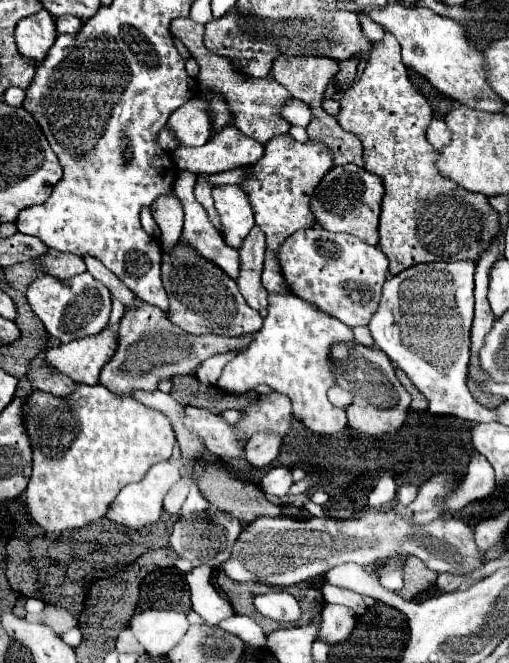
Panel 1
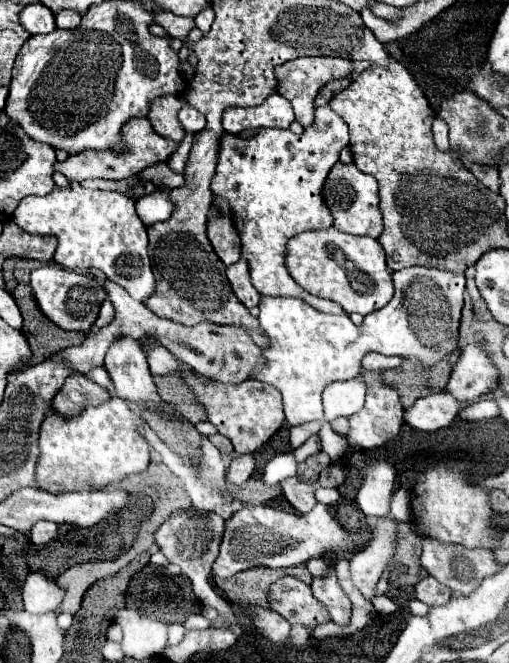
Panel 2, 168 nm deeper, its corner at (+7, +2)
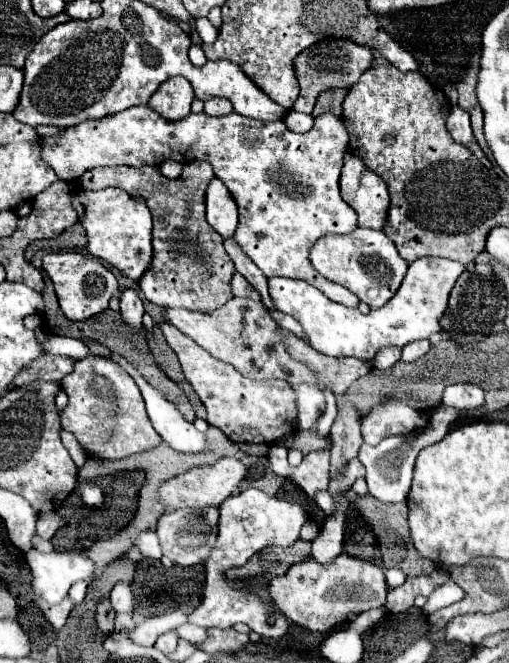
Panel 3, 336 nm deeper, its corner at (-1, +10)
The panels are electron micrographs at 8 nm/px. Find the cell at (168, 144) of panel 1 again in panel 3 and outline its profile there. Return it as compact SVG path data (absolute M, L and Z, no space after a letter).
M172 77L164 81L162 87L150 97L148 105L166 117L168 121L180 121L190 115L190 103L194 99L194 89L184 77Z

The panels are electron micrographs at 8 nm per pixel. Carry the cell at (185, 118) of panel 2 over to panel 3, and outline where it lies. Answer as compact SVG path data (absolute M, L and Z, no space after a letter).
M222 97L208 99L208 101L206 101L206 107L204 107L204 113L206 113L206 115L212 115L212 117L228 115L230 111L232 111L232 103L230 103L228 99L222 99Z

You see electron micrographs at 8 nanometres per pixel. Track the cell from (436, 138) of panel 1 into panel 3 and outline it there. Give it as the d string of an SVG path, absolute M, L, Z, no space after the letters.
M452 107L450 115L448 115L448 119L446 119L446 129L448 129L448 133L452 135L452 139L454 139L456 143L466 145L484 165L490 165L490 161L486 159L486 155L482 153L480 145L476 143L476 139L474 139L474 135L472 135L472 129L470 129L470 115L468 115L464 109Z

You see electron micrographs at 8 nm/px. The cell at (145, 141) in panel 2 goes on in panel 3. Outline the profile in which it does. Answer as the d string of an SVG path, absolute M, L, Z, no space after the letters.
M138 105L122 113L116 113L114 117L104 117L102 121L86 121L82 125L62 129L62 135L42 137L42 143L44 143L44 161L52 165L58 179L62 181L74 181L94 167L160 165L168 157L178 163L184 163L184 157L186 157L186 163L194 159L210 161L216 177L228 187L240 211L240 223L234 233L234 239L238 241L238 245L242 245L242 251L258 265L258 269L266 277L302 279L314 285L316 289L320 289L328 299L342 303L346 307L358 307L360 299L352 291L314 273L308 261L308 251L314 245L314 239L326 233L350 233L358 227L356 213L340 197L340 187L338 187L342 159L348 151L348 139L350 135L344 125L344 119L332 113L318 115L310 131L294 133L284 125L284 121L268 123L268 121L250 119L238 113L230 113L224 117L192 113L184 121L174 123L174 121L166 121L148 105Z

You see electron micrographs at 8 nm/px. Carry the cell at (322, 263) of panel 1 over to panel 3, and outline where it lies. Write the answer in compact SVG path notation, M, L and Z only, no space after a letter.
M362 227L346 235L328 233L320 237L310 249L310 263L322 277L344 285L372 309L382 307L386 301L394 297L408 269L408 263L398 255L394 241L390 241L384 235L384 231Z

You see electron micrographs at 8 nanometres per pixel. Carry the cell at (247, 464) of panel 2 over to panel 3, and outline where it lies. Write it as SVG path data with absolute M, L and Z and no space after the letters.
M218 459L214 465L206 465L206 467L196 467L190 469L186 473L182 473L180 477L168 479L162 487L160 487L160 499L168 509L202 509L206 505L220 505L226 497L230 497L236 487L240 485L240 481L248 475L248 467L240 461L240 459Z

